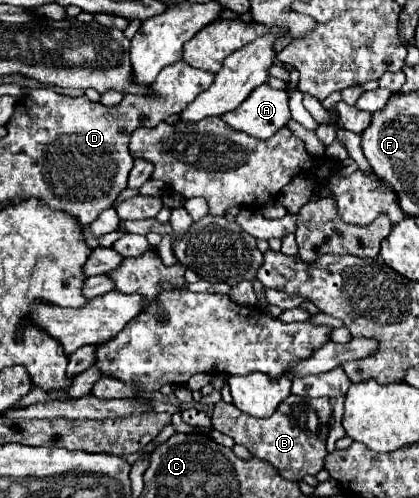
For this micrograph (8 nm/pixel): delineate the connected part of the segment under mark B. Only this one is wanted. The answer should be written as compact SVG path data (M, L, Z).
M289 396L281 402L277 412L271 418L253 418L245 412L239 412L237 406L219 402L213 410L213 428L231 436L235 444L243 444L255 458L267 460L269 464L277 466L277 472L287 480L299 482L305 474L315 476L323 468L323 460L327 456L327 434L329 434L329 418L333 414L331 400L325 398L301 398Z

